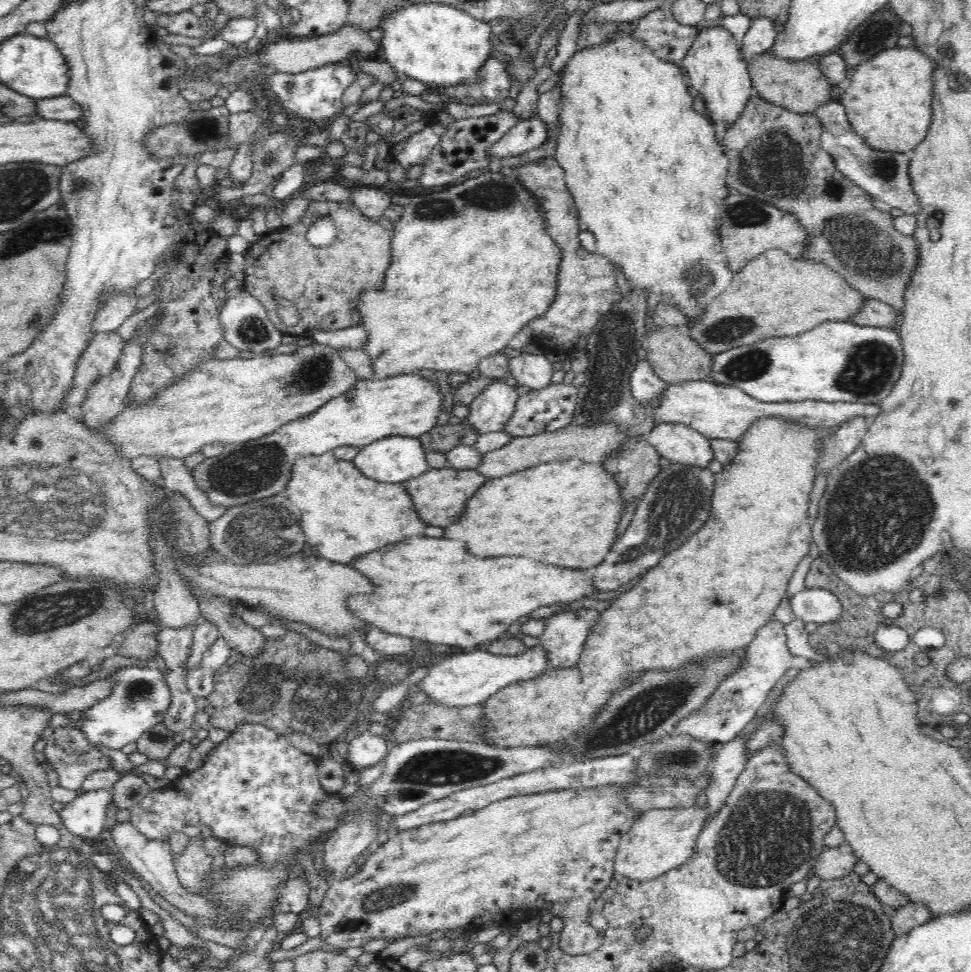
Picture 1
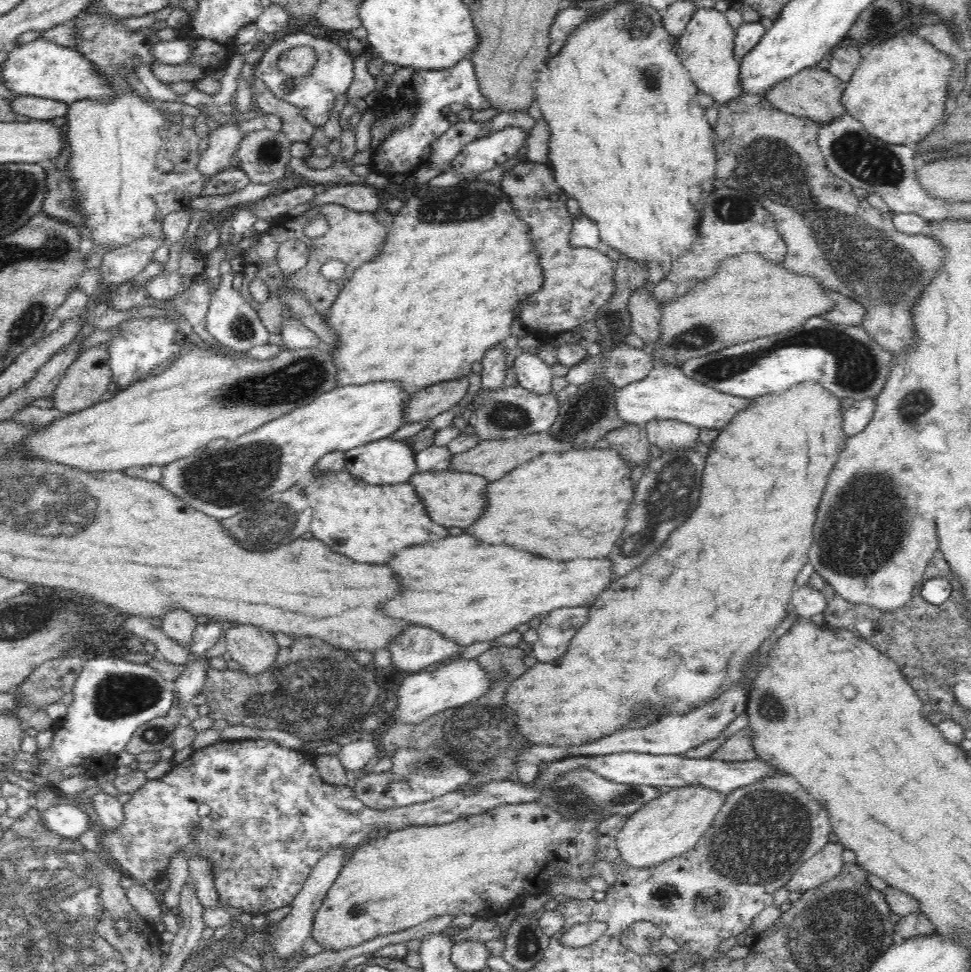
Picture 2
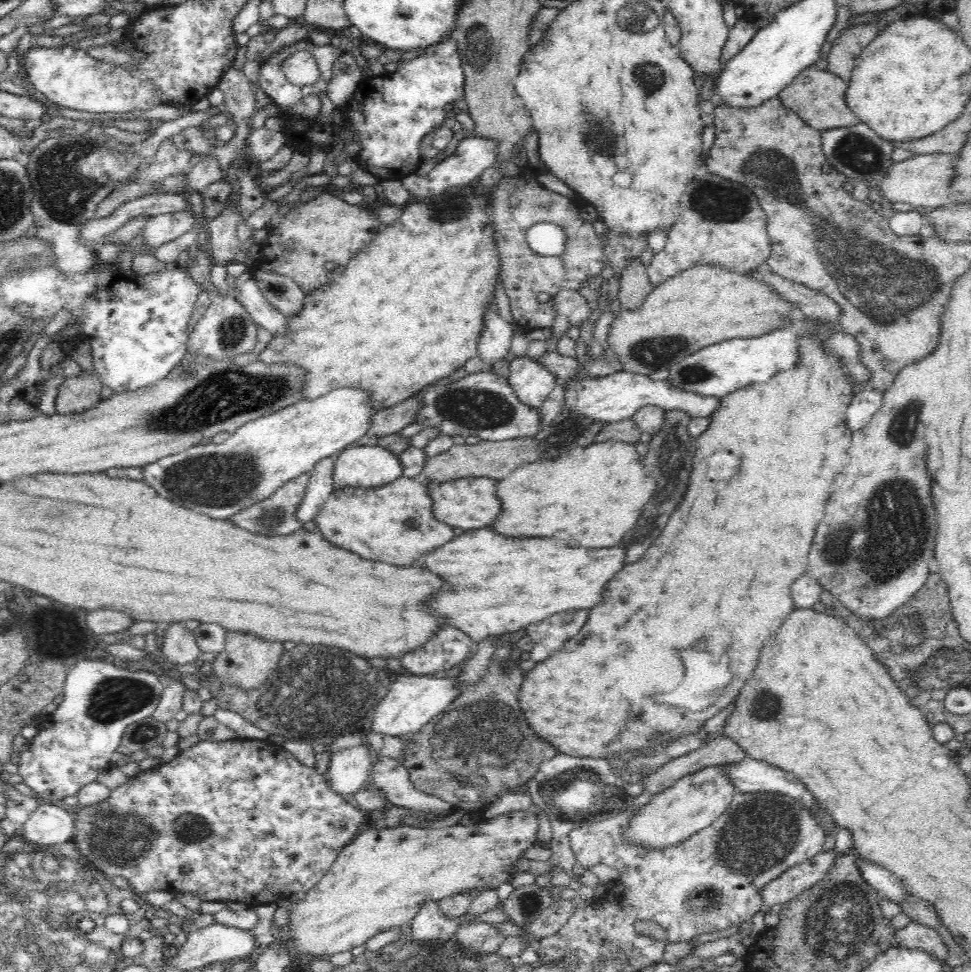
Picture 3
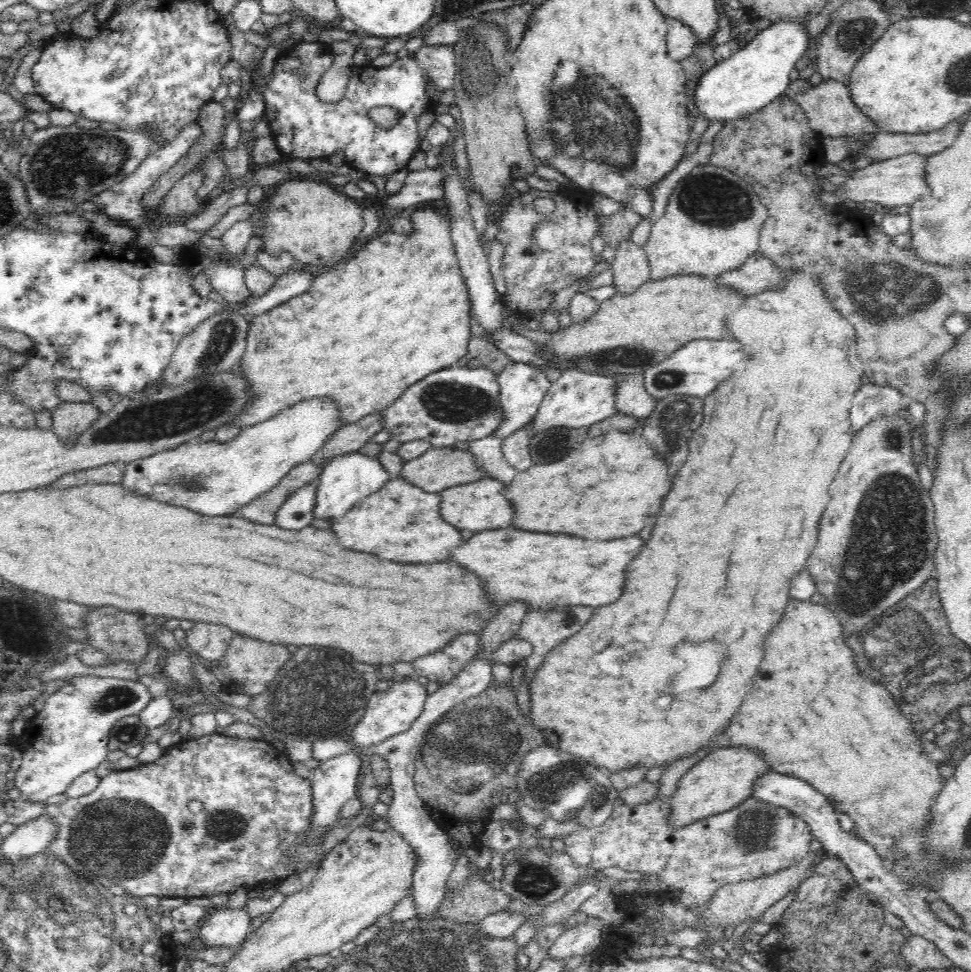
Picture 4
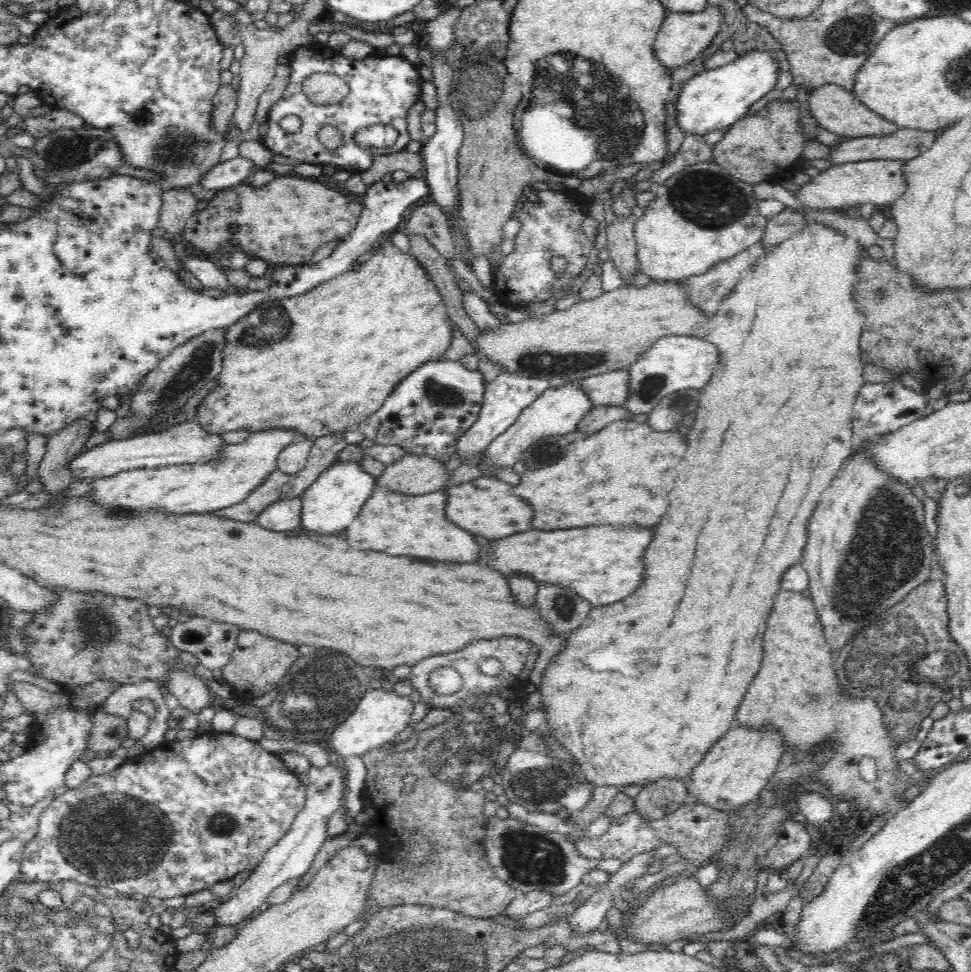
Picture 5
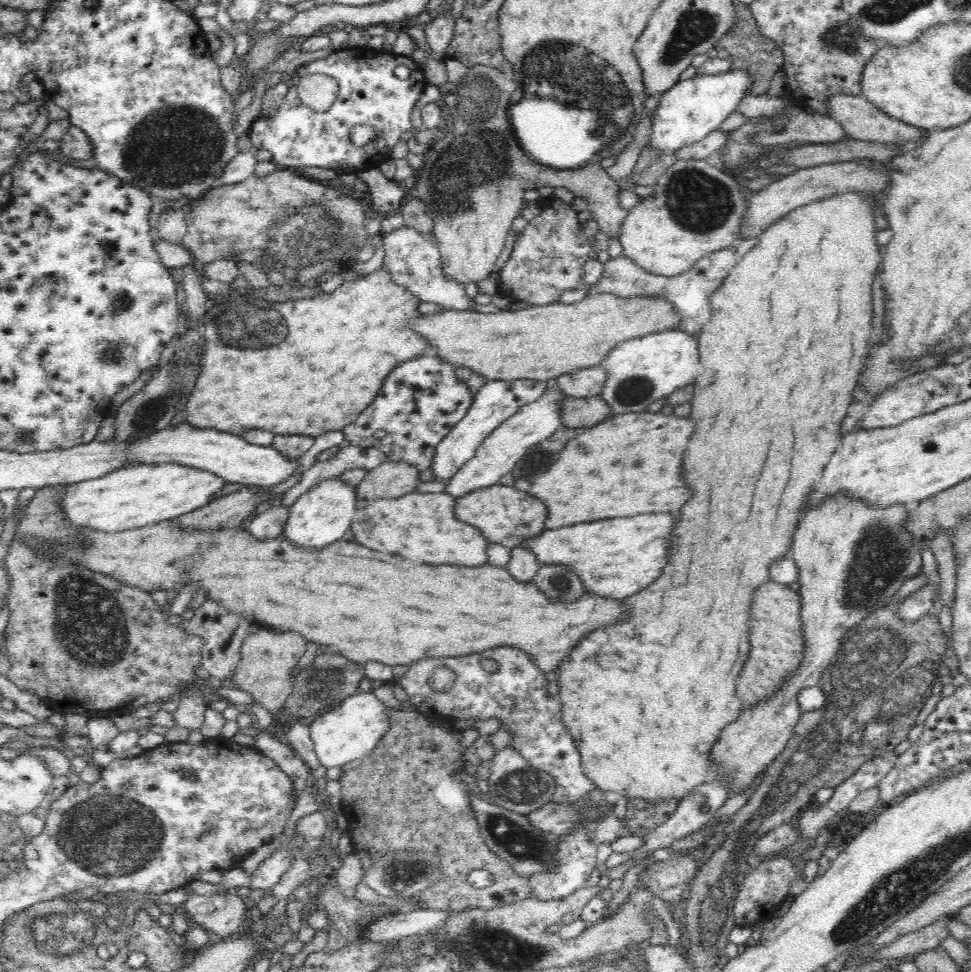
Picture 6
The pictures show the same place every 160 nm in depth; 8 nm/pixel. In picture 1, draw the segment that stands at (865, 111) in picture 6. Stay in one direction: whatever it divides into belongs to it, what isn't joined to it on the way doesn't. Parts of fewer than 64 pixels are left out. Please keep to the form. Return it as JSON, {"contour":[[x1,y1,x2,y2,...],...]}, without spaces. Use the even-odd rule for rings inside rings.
{"contour":[[769,50,758,56,746,58,751,82,758,91,758,95,774,106,781,106,792,112,804,113,818,110,822,104,834,101,828,77,824,75,815,59,807,60,780,60,772,56]]}

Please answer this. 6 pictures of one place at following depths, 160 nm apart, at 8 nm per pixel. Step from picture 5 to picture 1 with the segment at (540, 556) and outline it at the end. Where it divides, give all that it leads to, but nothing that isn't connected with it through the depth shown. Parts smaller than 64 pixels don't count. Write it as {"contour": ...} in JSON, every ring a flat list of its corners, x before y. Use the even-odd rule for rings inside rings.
{"contour":[[408,538,400,544,370,552,368,556,354,560,352,566,364,572,376,586,372,594,350,598,350,608,356,616,384,632,420,639,437,648,442,644,468,648,488,640,495,641,508,631,509,626,527,619,534,610,576,602,596,589,589,570,558,568,518,556,478,558,466,550,466,544,448,538]]}

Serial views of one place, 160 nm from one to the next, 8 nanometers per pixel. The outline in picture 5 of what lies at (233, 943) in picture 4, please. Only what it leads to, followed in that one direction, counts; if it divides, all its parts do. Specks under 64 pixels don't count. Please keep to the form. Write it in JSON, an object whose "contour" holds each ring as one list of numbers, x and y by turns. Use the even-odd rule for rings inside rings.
{"contour":[[328,764,324,768,310,767,307,773,309,785,304,809,296,816,288,833,276,846,266,852,264,860,258,867,251,871,251,875,243,884,234,890,227,899,215,904,213,911,218,926,236,926,241,922,248,921,252,912,266,902,269,894,281,884,291,878,302,877,312,866,320,848,328,838,328,820,342,806,345,806,344,794,347,792,346,775,342,775,337,767]]}

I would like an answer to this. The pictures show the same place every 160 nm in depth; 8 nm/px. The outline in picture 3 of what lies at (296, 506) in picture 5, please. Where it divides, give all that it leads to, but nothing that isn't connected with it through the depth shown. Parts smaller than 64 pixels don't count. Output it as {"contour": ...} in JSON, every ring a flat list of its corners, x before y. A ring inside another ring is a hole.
{"contour":[[335,456,320,460,314,470,309,473,305,495,295,510,297,520,300,522,314,521,314,516,320,512,322,504,333,492,332,475,334,472]]}

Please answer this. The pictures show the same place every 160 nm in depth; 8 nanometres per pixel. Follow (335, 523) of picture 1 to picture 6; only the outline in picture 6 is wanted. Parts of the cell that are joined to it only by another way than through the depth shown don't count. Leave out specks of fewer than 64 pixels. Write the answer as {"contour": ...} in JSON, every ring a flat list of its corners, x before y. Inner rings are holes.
{"contour":[[412,492,404,496,390,499,382,498,372,500,364,508,357,508,351,530,354,540,362,546,368,546,378,552,400,554,414,564,454,564,454,566,482,566,488,562,488,539,482,535,478,528,462,522,454,514,456,499,445,492]]}

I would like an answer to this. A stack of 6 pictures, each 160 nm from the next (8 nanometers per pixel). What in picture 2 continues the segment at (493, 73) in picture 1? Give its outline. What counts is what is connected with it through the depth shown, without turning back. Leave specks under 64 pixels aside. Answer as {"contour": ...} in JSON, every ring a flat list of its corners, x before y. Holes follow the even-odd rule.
{"contour":[[470,57,462,58,459,63,447,69,433,71,415,70,407,84,413,91,416,100,408,105,415,108,413,119,407,126,396,127,379,145,377,153,371,156,369,166,374,173,392,179,395,174,413,175,422,164,427,162,424,148,446,132,453,122,453,118,442,115,444,106,451,106,458,102,476,110,490,108,490,101,480,93,478,79]]}

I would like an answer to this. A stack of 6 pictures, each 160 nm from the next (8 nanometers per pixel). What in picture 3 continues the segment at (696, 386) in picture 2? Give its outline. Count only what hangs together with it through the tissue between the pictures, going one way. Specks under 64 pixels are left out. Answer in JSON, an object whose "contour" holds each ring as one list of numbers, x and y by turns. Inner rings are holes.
{"contour":[[618,372,610,378,592,379,584,375,580,382,574,380,565,382,565,397,563,408,573,410,584,418,596,422,616,422,630,419,636,411,647,404,658,406,666,411,676,413,686,412,694,418,711,417,713,412,721,405,716,396,702,396,697,392,686,392,681,388,671,386,667,379,652,380,649,376,636,372]]}

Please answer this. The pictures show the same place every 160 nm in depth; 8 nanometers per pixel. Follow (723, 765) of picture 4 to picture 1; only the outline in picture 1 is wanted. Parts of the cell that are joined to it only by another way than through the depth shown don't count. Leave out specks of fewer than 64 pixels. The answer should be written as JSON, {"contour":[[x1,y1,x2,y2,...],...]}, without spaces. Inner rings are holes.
{"contour":[[707,806,692,808,662,808,646,810,636,818,634,826,620,838,617,846,614,876,638,881,651,881,666,871,678,868,694,854,694,850,707,824]]}

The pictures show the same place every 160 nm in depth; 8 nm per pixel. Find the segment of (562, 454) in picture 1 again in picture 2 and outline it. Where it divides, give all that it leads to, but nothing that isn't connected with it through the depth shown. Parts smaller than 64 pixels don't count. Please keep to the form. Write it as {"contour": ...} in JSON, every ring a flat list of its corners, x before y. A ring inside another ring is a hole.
{"contour":[[550,432,522,434,510,439,491,439,480,442,472,448,461,453,452,455,448,471,452,472,471,472,479,474,489,481,500,480,506,473,514,470,518,465,528,462,540,455,561,453,575,448,573,444,556,440]]}

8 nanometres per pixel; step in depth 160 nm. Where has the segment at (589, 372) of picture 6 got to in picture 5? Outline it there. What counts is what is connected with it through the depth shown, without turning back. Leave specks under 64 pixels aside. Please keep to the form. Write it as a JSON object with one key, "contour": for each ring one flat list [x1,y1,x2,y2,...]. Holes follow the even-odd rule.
{"contour":[[622,369,568,382,579,384,596,405,622,407,629,395,629,380,628,370]]}

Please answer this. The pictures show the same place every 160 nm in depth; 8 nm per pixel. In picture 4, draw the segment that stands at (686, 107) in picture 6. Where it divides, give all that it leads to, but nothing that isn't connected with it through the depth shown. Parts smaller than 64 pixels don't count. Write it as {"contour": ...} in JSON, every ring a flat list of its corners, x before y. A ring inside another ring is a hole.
{"contour":[[782,20,760,31,754,40,739,48,728,60,717,63,705,72,694,92,694,106,709,122,728,122,744,118,788,90,789,76,796,63,810,48,810,35,799,20]]}

